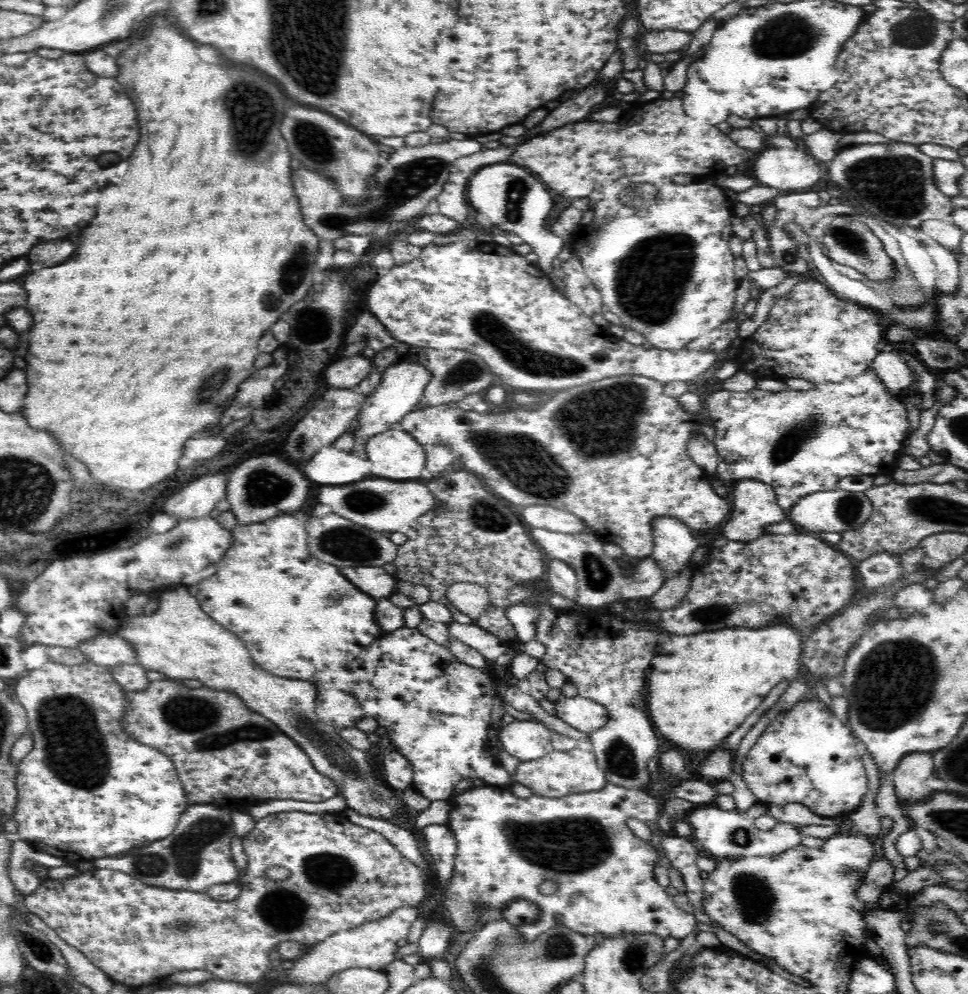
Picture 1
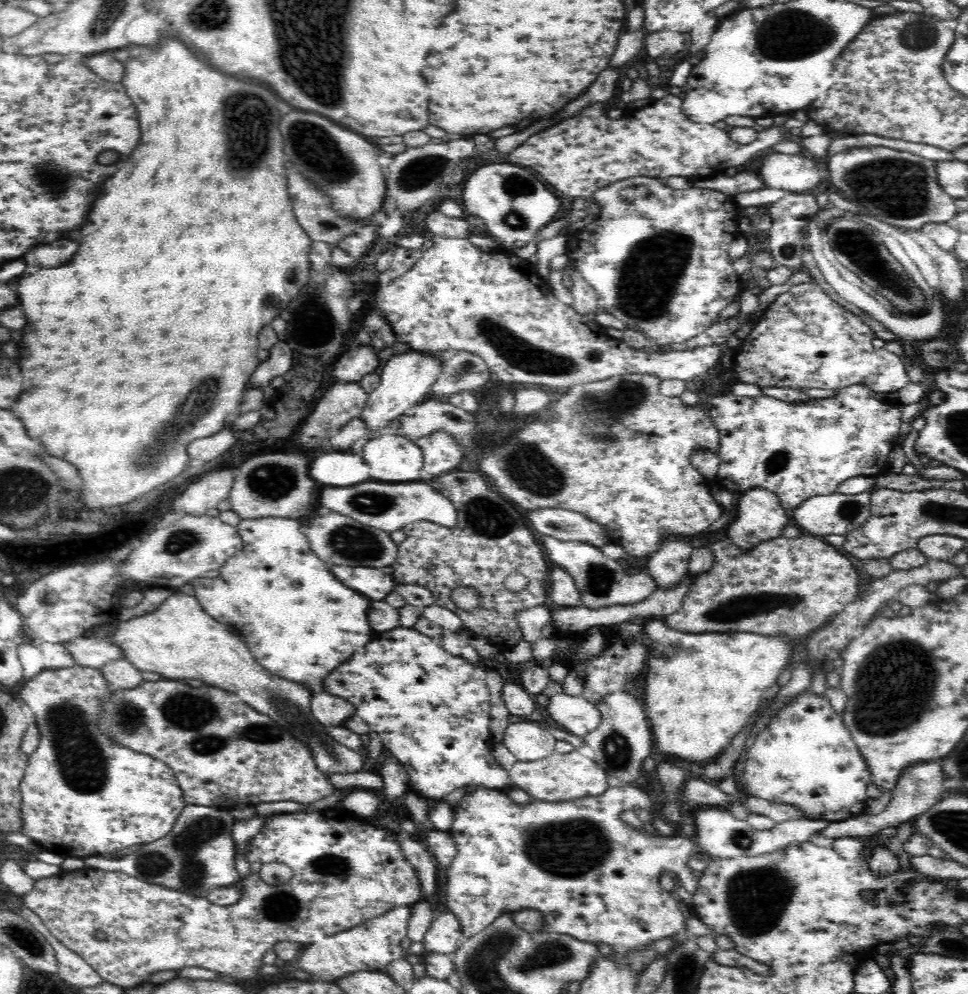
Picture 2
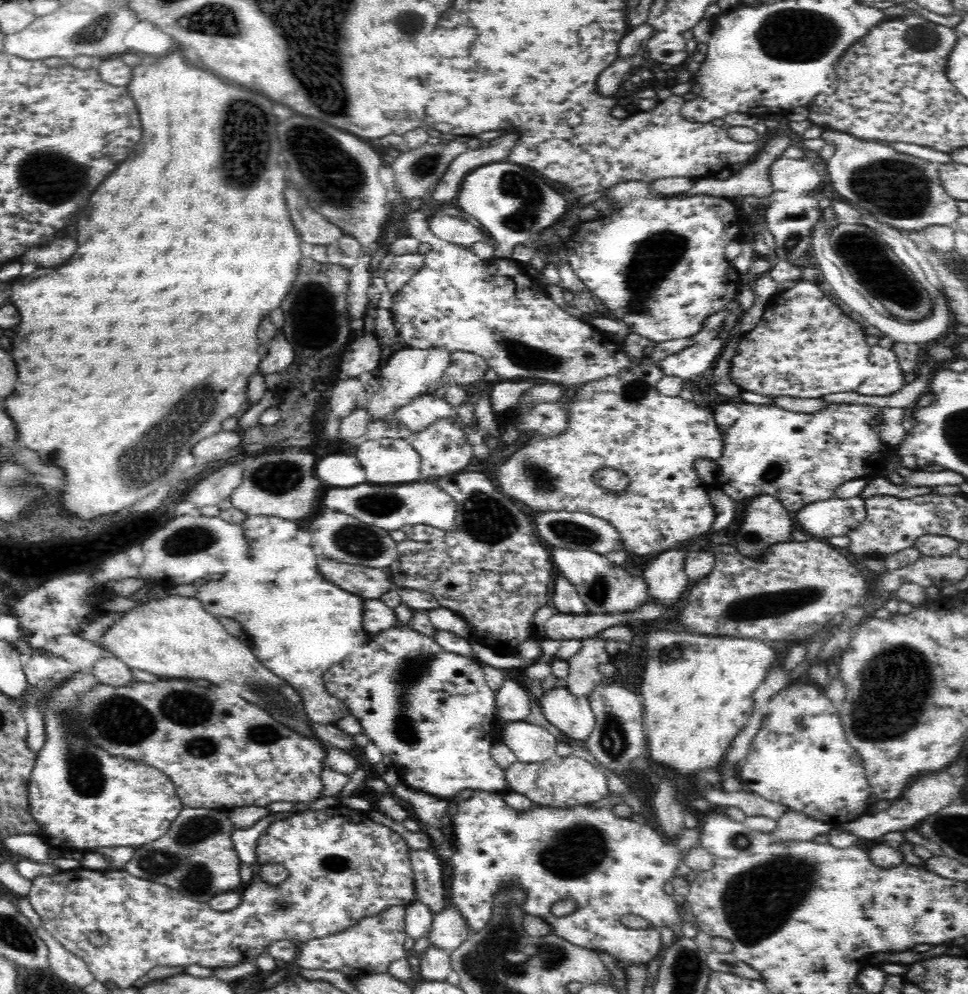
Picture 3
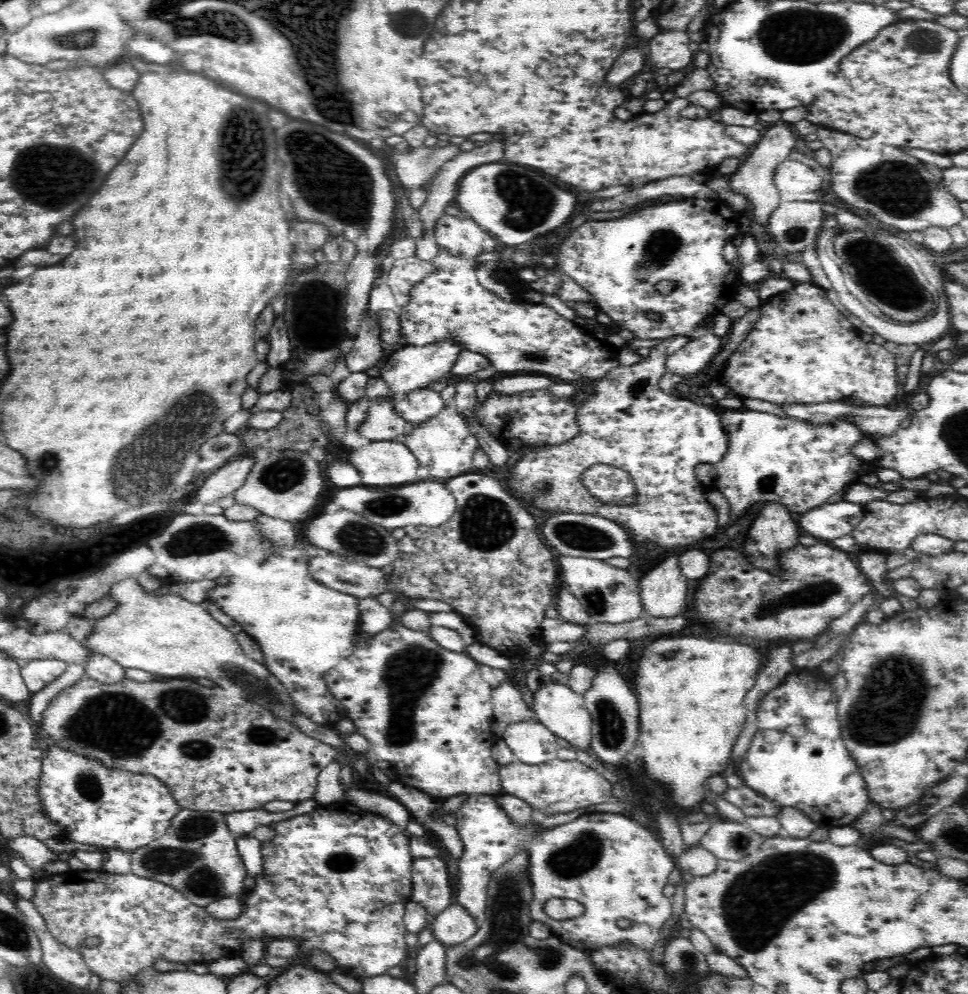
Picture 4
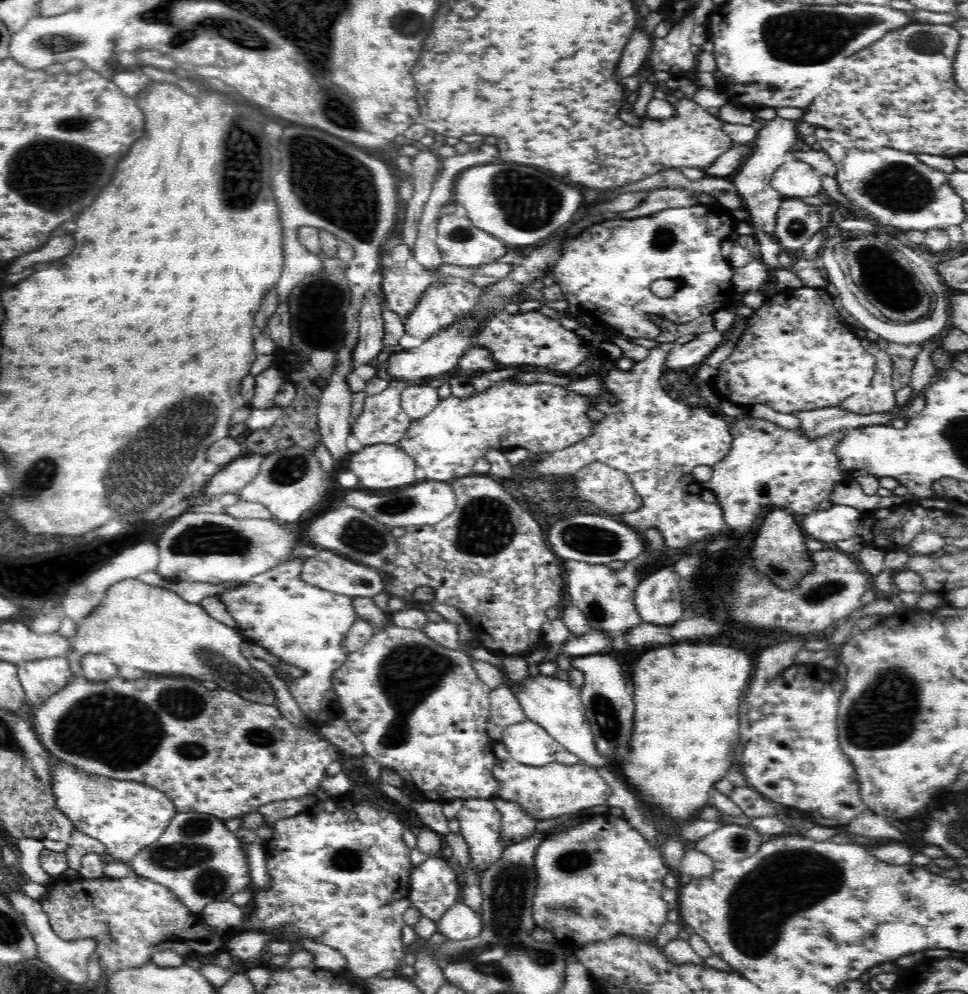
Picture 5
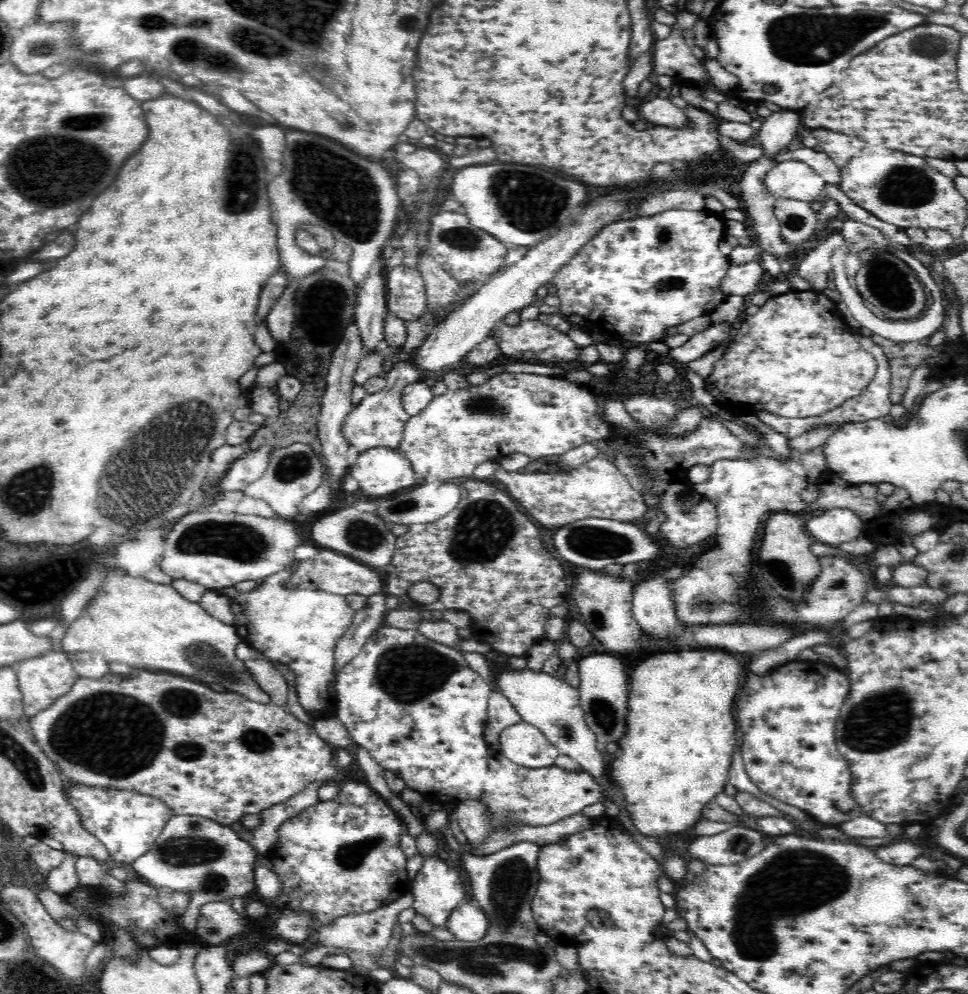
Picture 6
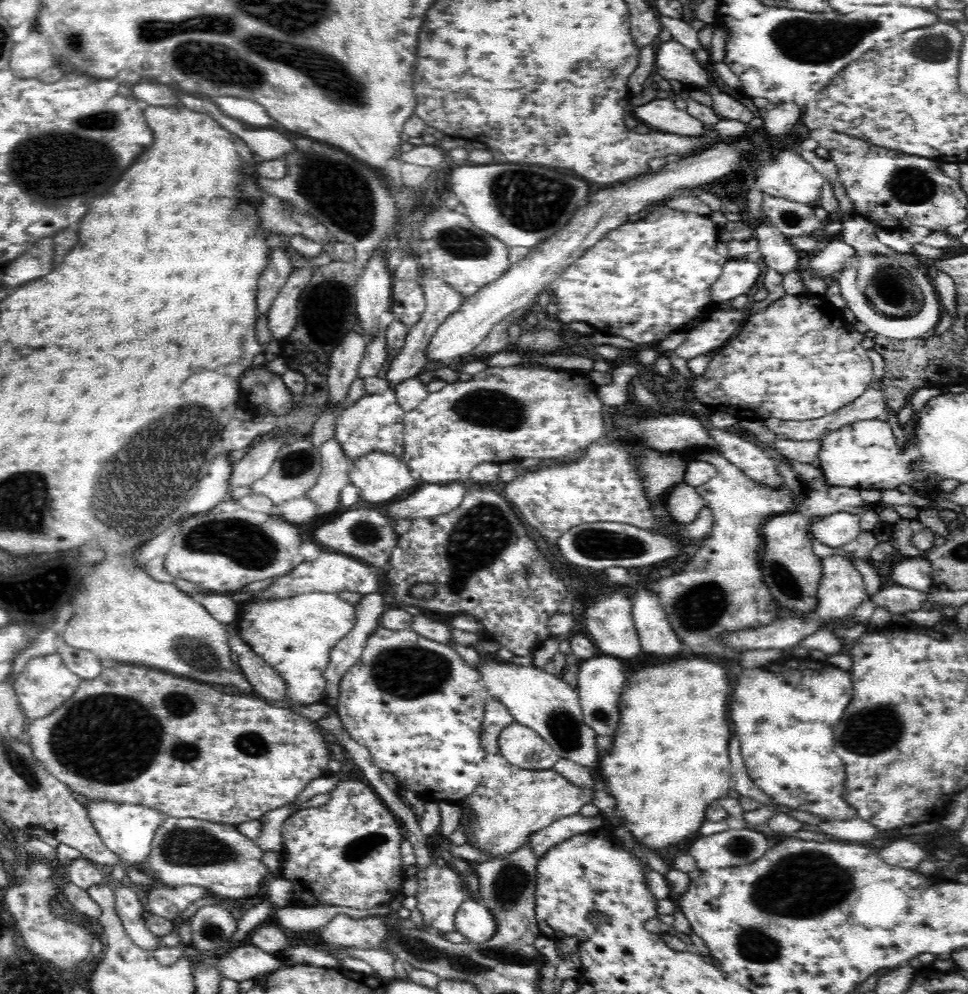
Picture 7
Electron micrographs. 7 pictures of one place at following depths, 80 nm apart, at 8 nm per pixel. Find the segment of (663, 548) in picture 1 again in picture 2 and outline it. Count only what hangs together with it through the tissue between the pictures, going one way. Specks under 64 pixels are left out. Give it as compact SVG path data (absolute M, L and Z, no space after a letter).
M668 535L656 552L648 556L647 569L657 589L672 588L688 575L693 547L682 535Z

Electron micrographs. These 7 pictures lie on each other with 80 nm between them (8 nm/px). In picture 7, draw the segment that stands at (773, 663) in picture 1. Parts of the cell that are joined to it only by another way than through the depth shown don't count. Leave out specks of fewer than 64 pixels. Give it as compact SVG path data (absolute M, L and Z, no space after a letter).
M690 656L690 660L682 657L662 662L654 660L652 666L646 667L627 679L621 697L620 728L616 728L618 734L613 737L614 748L599 760L598 772L610 788L610 794L626 820L626 828L635 840L659 852L698 832L704 822L706 806L728 796L732 786L728 786L730 774L726 768L730 766L728 742L732 730L726 706L733 690L728 670L710 658Z

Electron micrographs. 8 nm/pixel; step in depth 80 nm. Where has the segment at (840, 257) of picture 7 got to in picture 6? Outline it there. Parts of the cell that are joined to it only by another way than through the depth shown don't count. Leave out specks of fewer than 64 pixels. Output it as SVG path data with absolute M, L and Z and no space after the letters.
M840 232L830 234L822 244L814 247L802 258L802 262L795 266L793 274L804 278L804 280L807 280L813 286L823 286L828 272L832 270L830 255L836 248L842 248L842 246L846 246L844 236Z

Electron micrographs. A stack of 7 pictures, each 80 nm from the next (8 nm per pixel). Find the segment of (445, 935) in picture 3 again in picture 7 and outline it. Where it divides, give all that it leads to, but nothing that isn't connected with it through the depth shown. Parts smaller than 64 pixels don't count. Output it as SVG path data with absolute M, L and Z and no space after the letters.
M469 897L461 905L454 919L455 931L463 934L472 943L483 943L496 932L494 914L484 903Z

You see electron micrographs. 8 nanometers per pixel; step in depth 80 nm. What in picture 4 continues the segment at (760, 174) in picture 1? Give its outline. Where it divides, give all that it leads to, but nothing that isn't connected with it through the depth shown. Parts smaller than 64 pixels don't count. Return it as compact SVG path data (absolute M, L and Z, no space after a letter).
M786 160L778 164L774 172L775 188L780 192L816 192L822 186L823 179L808 164Z

